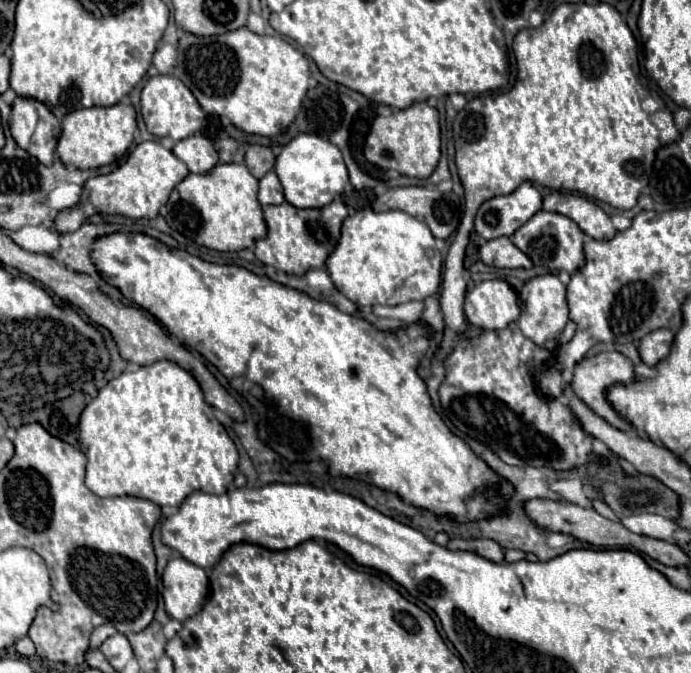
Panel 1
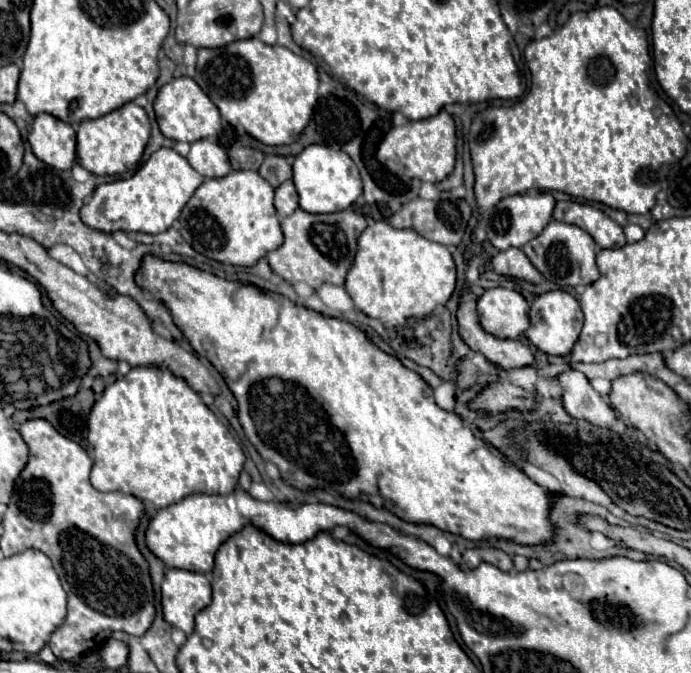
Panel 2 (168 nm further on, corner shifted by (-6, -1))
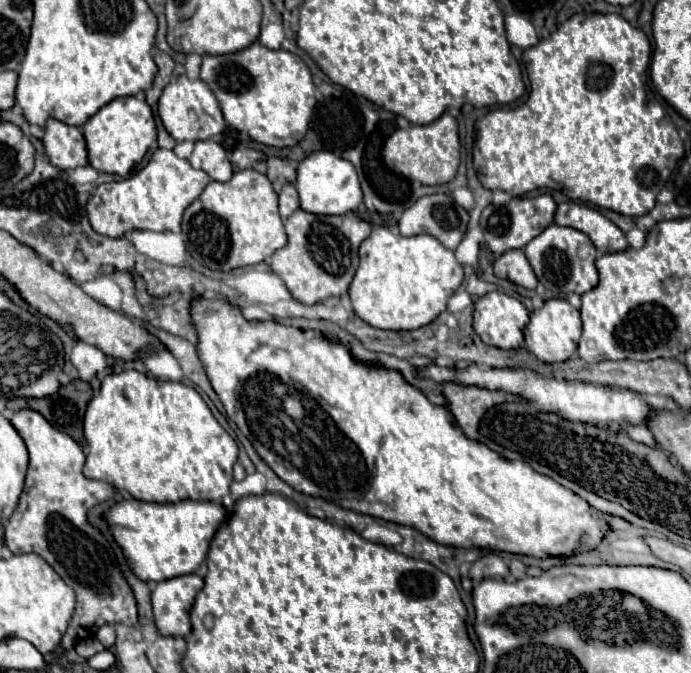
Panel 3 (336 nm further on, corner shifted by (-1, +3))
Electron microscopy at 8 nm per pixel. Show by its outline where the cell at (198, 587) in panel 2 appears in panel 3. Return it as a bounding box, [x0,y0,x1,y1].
[151,574,203,636]

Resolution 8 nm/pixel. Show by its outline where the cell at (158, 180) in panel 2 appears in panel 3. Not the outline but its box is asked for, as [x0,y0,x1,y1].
[87,148,209,238]

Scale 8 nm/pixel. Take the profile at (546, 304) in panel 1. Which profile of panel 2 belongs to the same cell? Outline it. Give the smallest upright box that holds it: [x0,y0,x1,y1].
[526,290,582,356]

